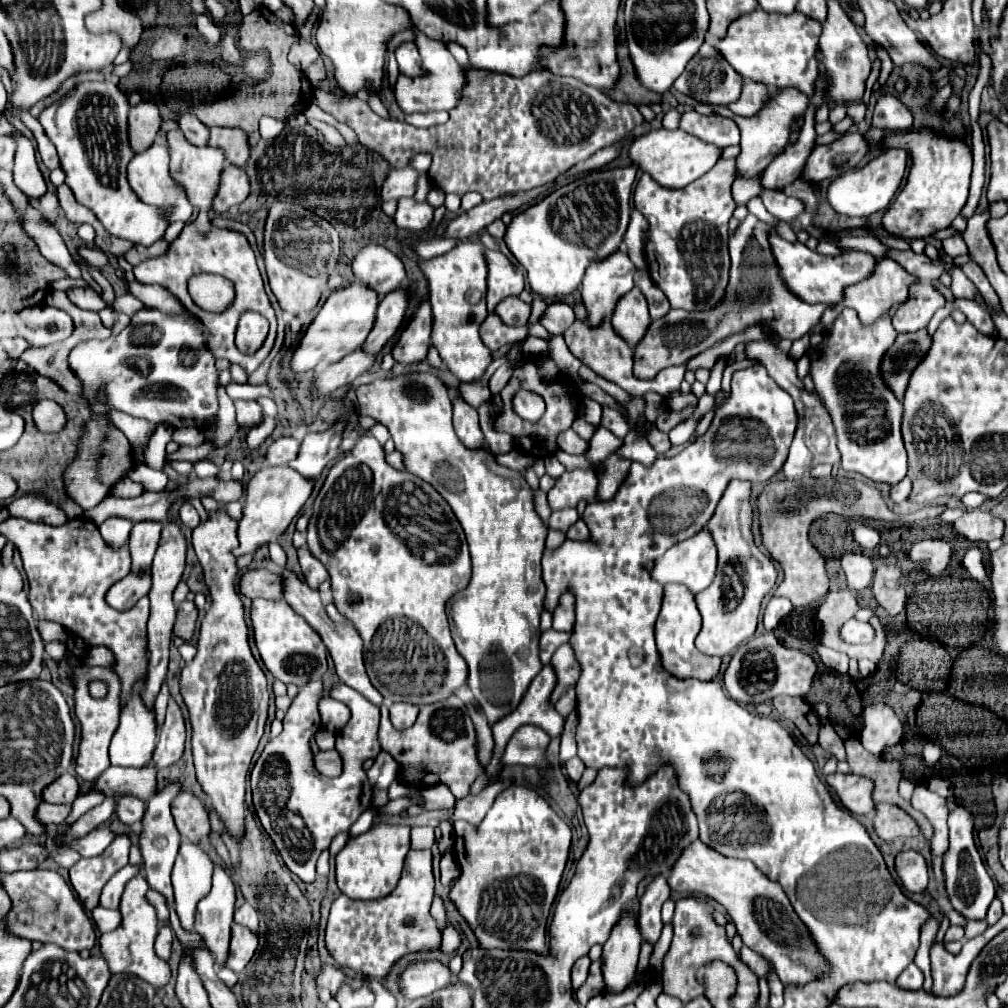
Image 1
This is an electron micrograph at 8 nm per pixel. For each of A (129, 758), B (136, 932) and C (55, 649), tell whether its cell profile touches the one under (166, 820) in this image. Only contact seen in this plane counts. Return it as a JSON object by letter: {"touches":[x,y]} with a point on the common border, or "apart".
{"A":"apart","B":{"touches":[145,879]},"C":"apart"}

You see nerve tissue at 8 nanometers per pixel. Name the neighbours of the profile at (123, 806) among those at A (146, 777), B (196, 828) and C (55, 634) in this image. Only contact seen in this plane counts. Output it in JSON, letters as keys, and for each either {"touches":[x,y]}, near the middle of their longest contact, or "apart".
{"A":{"touches":[124,795]},"B":"apart","C":"apart"}

